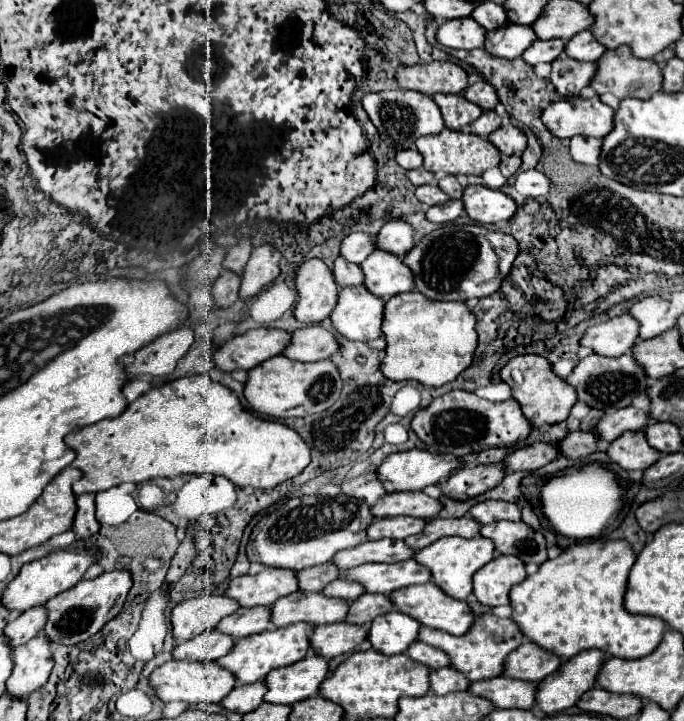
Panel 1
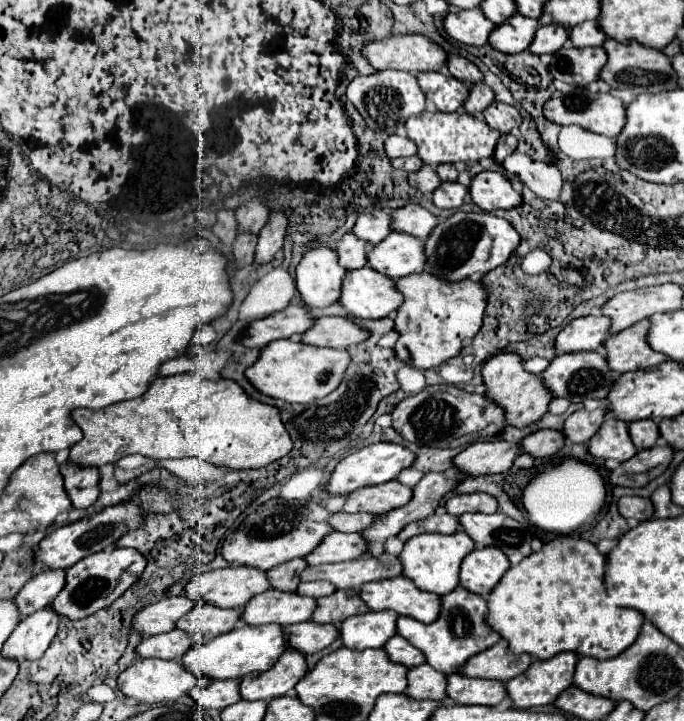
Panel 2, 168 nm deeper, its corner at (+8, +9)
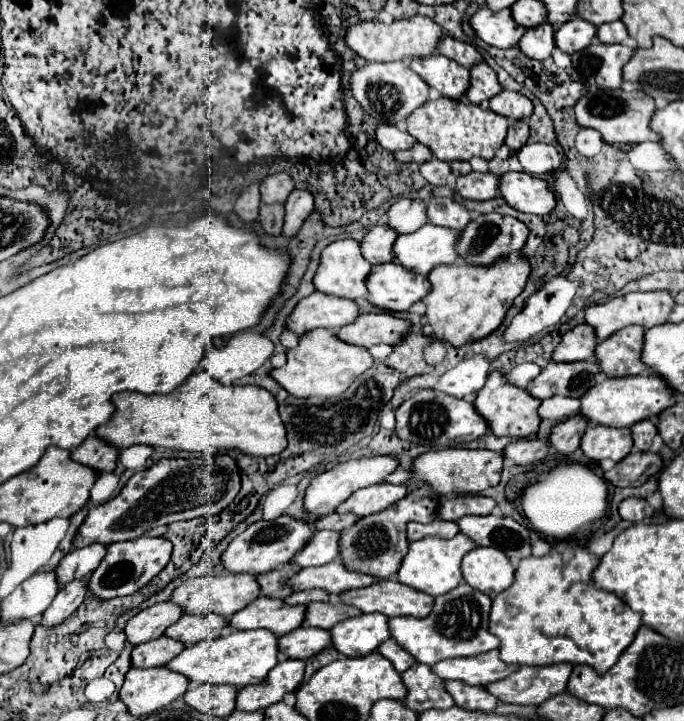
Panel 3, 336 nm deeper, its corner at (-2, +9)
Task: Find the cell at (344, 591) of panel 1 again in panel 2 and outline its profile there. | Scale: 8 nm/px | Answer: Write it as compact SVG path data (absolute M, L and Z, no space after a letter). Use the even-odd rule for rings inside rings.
M308 581L308 583L300 583L296 589L300 595L308 595L308 597L324 597L324 595L332 595L336 591L336 587L332 583L322 583L322 581Z

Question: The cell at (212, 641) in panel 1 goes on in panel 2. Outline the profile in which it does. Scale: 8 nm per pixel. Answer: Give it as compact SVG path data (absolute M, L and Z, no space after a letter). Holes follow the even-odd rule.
M168 631L160 635L146 637L138 647L138 657L160 657L160 659L180 659L194 645L194 637L186 631Z

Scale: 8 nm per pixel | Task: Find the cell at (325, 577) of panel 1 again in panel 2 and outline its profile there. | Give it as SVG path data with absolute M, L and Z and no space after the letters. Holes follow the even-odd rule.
M294 559L286 565L278 565L272 567L268 571L268 579L272 583L274 589L282 589L282 591L296 591L298 583L300 583L300 573L308 567L308 563L304 559Z

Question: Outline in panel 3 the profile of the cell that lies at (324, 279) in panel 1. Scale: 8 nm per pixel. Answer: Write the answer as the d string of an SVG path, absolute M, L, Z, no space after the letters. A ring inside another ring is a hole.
M334 241L322 251L314 285L322 293L360 299L362 295L366 295L366 277L370 269L372 263L362 257L358 241Z

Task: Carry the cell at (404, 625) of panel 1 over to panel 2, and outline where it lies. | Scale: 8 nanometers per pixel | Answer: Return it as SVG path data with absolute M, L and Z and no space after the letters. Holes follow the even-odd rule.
M368 611L364 615L348 617L340 625L340 639L348 649L376 649L384 647L396 635L396 611Z

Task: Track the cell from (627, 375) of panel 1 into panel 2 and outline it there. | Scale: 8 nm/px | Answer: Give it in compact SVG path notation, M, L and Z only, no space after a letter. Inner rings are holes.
M588 351L558 355L556 359L552 359L548 369L542 373L542 379L544 379L546 387L554 395L566 397L566 399L570 399L574 403L580 403L584 397L604 399L610 393L610 387L614 387L616 377L618 375L614 371L610 371L610 365L606 363L606 357L602 357L598 353L588 353Z

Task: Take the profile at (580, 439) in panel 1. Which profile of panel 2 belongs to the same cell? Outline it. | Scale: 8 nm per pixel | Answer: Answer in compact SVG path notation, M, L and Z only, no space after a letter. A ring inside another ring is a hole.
M540 429L524 437L520 445L534 457L552 457L566 445L566 437L558 429Z

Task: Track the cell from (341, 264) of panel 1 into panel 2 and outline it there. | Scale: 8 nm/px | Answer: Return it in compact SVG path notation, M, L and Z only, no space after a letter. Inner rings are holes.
M346 233L340 243L338 243L338 263L342 263L342 267L346 269L360 269L366 265L366 253L368 253L368 245L362 243L360 239L356 239L352 233Z

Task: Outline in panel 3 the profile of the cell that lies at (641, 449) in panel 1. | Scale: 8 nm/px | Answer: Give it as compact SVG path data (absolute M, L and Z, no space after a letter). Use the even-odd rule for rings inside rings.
M590 425L580 439L580 449L588 459L612 459L618 463L632 451L632 433L626 427Z

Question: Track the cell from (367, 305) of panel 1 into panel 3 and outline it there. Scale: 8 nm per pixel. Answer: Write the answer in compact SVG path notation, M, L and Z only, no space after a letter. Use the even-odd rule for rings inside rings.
M392 261L374 265L366 285L370 303L384 311L408 311L432 289L426 275L416 275Z

